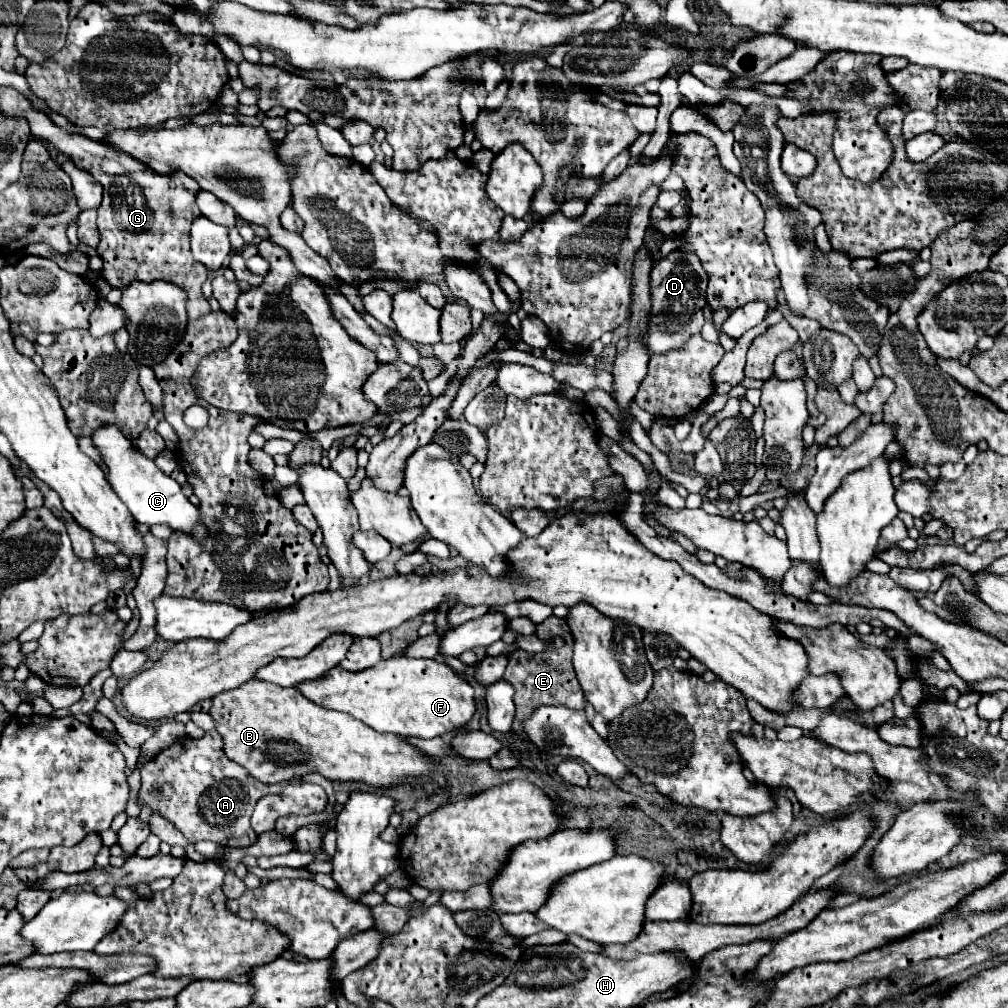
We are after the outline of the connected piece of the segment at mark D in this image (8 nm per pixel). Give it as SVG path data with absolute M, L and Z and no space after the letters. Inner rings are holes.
M676 249L658 259L650 277L652 307L658 307L658 315L652 313L650 335L646 335L646 343L650 347L650 353L658 355L674 347L682 347L682 343L686 343L686 339L694 333L694 327L698 327L698 323L704 321L702 309L706 305L708 275L694 253L684 253Z

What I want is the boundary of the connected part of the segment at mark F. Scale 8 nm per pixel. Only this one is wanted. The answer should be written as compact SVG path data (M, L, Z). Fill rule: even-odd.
M382 659L360 673L334 667L322 679L302 681L296 689L324 709L348 713L378 733L396 733L402 737L446 737L466 725L476 711L470 683L456 675L444 661L436 659Z

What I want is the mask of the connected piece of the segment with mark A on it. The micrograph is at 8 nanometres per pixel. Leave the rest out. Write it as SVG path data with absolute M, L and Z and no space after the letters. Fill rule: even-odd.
M218 731L204 733L202 739L182 737L148 761L140 769L142 787L138 803L148 805L172 821L190 843L214 841L222 847L248 847L258 839L250 827L250 817L258 797L278 793L282 785L258 783L258 779L250 777L242 767L238 767L238 763L226 757L218 737ZM154 789L162 793L160 799L152 797Z

